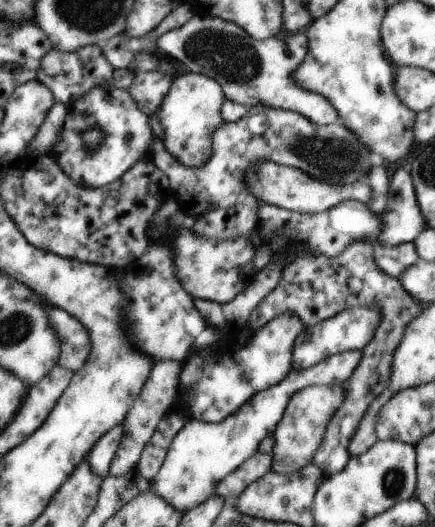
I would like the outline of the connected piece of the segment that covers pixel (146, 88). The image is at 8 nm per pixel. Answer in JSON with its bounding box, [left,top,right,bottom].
[127,70,171,116]

